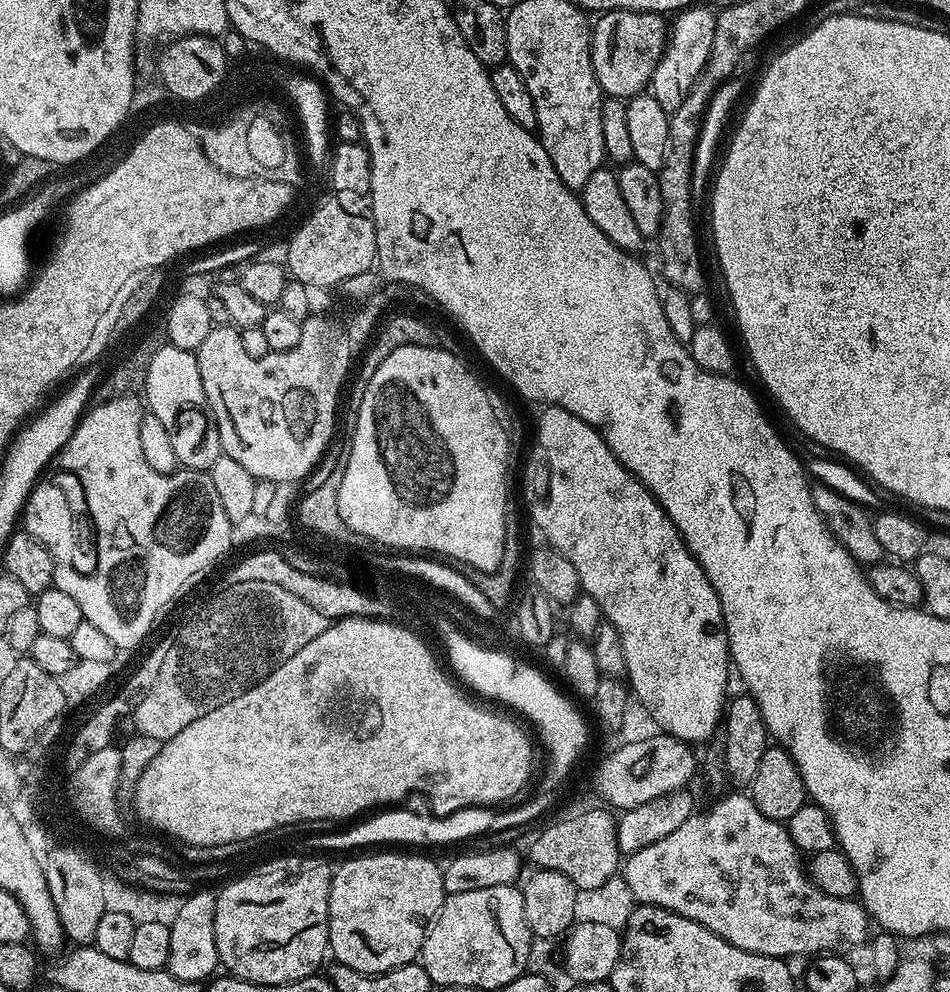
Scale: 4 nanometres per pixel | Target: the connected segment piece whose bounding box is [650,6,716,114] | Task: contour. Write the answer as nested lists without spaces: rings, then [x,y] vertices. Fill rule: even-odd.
[[[693,6],[681,11],[676,26],[671,29],[670,39],[667,41],[664,54],[656,66],[656,72],[650,81],[651,95],[663,106],[664,111],[671,114],[688,96],[692,84],[699,77],[700,72],[707,64],[711,54],[711,44],[715,38],[716,16],[706,9]]]

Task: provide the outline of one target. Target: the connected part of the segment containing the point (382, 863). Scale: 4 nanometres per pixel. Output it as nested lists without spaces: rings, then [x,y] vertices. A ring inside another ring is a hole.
[[[376,850],[371,854],[353,856],[351,860],[343,861],[333,871],[332,885],[328,895],[328,947],[335,963],[345,964],[350,970],[364,972],[368,976],[378,976],[381,973],[388,973],[401,968],[404,965],[413,963],[420,955],[420,948],[424,944],[424,937],[436,915],[440,913],[440,907],[444,904],[446,895],[444,890],[444,874],[441,865],[434,861],[427,860],[424,856],[407,856],[404,850]]]

